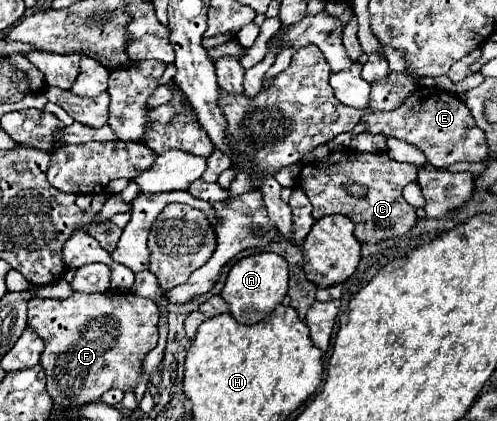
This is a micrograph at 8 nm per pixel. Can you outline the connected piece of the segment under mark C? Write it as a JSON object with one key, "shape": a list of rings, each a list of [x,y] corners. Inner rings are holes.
{"shape":[[[338,150],[330,152],[324,160],[306,164],[300,172],[300,188],[310,198],[314,210],[312,216],[318,220],[328,214],[344,214],[354,222],[354,234],[362,244],[376,244],[388,238],[402,236],[416,226],[416,210],[410,206],[404,196],[402,188],[416,180],[418,168],[414,164],[400,164],[390,160],[388,154],[360,154],[352,150]],[[358,184],[366,192],[362,198],[354,198],[348,194],[346,186]]]}

